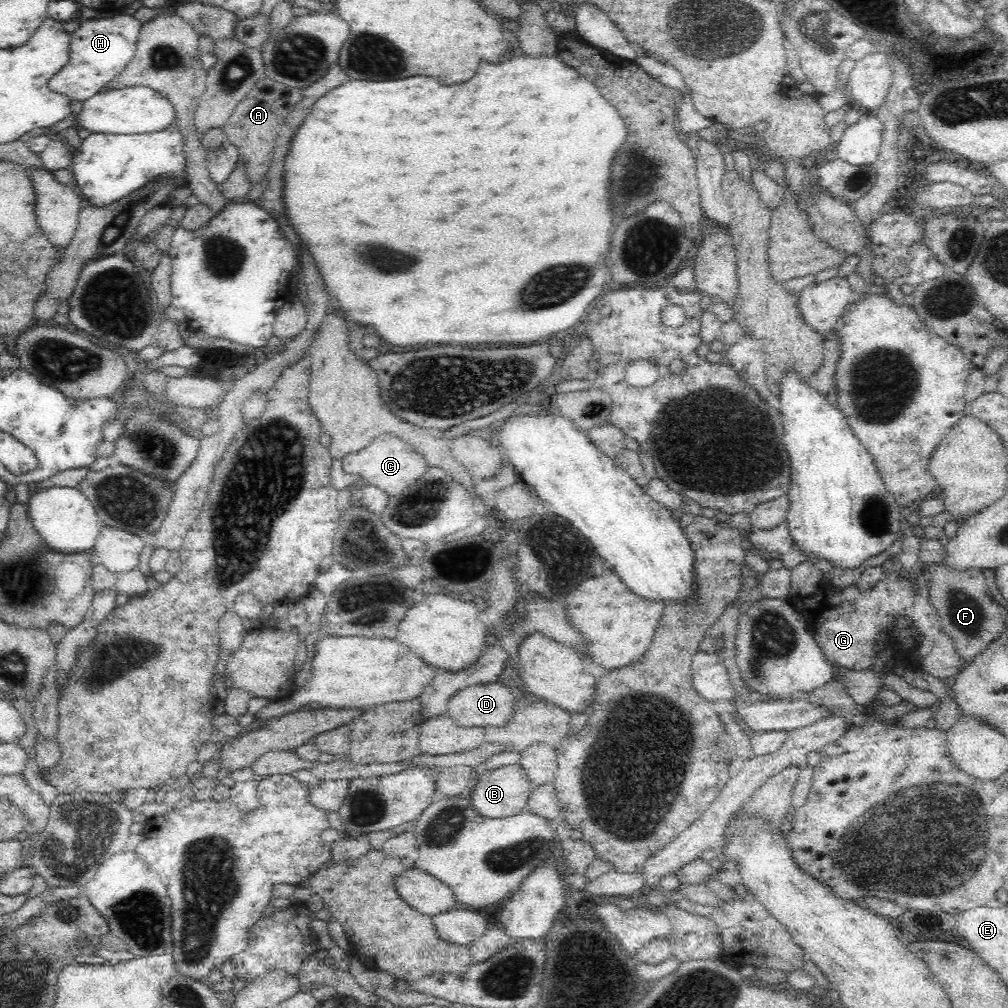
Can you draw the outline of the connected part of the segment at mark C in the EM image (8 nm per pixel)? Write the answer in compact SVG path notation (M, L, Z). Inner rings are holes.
M390 433L380 434L362 450L346 454L341 458L341 463L344 472L356 477L360 485L378 487L390 497L398 496L412 487L429 468L426 459L412 445Z

